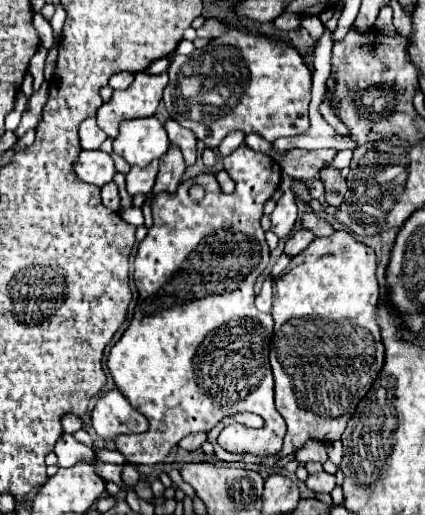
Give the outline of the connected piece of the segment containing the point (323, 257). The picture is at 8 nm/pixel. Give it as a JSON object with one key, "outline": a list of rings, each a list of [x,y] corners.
{"outline":[[[337,230],[329,238],[315,238],[299,256],[301,264],[281,274],[273,286],[271,316],[275,320],[275,332],[271,338],[269,360],[275,376],[277,412],[287,422],[283,448],[273,457],[248,455],[246,459],[245,455],[229,453],[220,447],[216,440],[227,424],[239,422],[253,428],[263,424],[259,416],[241,412],[223,418],[207,433],[207,440],[221,461],[241,461],[274,468],[279,458],[293,454],[309,440],[341,440],[349,418],[383,366],[383,344],[375,322],[375,304],[379,298],[375,252],[353,238],[347,230]]]}

